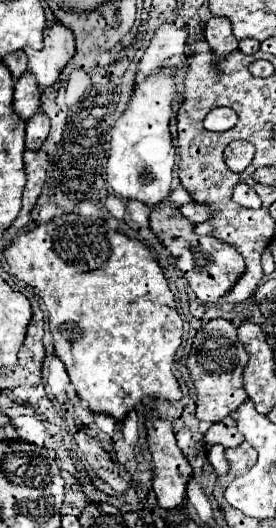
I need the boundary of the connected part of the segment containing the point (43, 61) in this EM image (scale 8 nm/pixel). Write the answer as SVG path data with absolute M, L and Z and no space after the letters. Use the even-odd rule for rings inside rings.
M55 22L51 26L47 26L43 32L43 48L41 50L25 48L25 52L29 56L27 70L37 76L39 88L43 90L43 88L55 84L55 80L59 78L65 64L73 58L75 36L69 26Z

